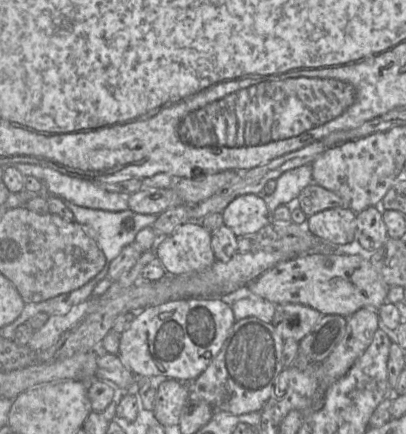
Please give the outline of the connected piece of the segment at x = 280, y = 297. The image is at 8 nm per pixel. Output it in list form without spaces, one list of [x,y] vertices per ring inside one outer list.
[[[308,253],[281,261],[247,284],[251,294],[274,304],[298,303],[324,314],[348,318],[361,308],[378,310],[386,301],[390,286],[376,271],[368,256]]]

